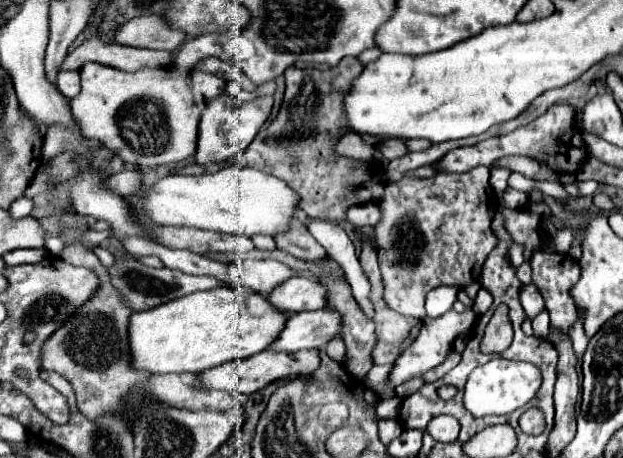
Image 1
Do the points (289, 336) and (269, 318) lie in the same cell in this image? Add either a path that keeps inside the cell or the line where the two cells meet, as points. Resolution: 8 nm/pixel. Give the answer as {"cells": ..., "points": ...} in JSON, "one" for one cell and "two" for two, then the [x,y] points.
{"cells":"two","points":[[267,350],[267,348],[276,340],[276,337],[280,334],[280,331],[282,331],[282,329],[284,328],[287,314]]}

